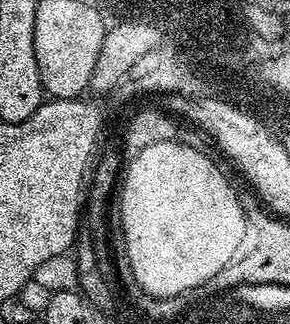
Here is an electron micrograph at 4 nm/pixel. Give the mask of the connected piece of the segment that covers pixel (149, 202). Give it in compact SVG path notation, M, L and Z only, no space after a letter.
M161 143L159 145L153 145L146 147L145 149L138 151L135 153L134 157L130 160L131 163L128 165L126 164L125 167L125 174L122 176L121 179L121 190L118 192L117 195L117 203L119 199L119 223L121 226L123 226L123 247L125 250L127 250L127 263L129 266L131 266L131 275L133 278L135 278L135 283L137 286L140 287L141 290L144 291L144 296L147 297L154 297L154 298L173 298L174 295L187 295L188 293L191 293L191 290L193 289L199 289L201 288L203 277L206 277L207 275L211 275L216 271L216 269L219 268L219 266L222 266L223 262L226 261L226 259L231 256L231 250L233 250L233 245L238 242L238 235L239 230L241 230L241 216L239 215L239 206L237 206L236 203L233 202L231 199L231 190L228 189L225 184L223 184L223 179L218 179L218 175L221 174L221 166L218 162L214 163L213 160L211 160L212 156L208 154L206 151L198 151L197 149L189 149L189 145L185 145L184 143Z

